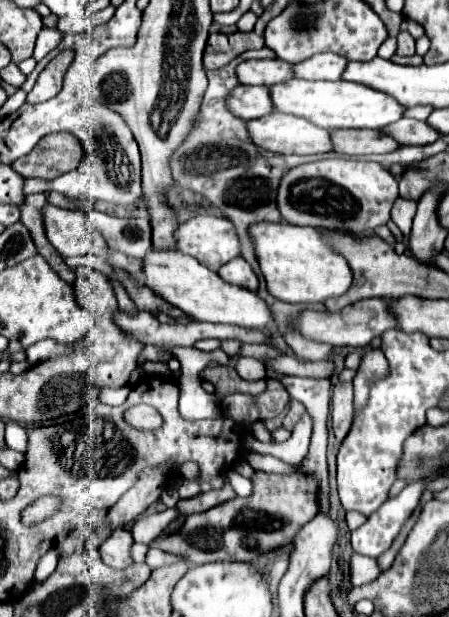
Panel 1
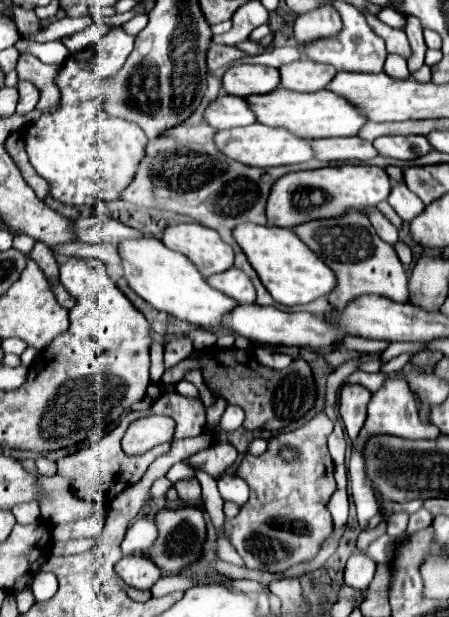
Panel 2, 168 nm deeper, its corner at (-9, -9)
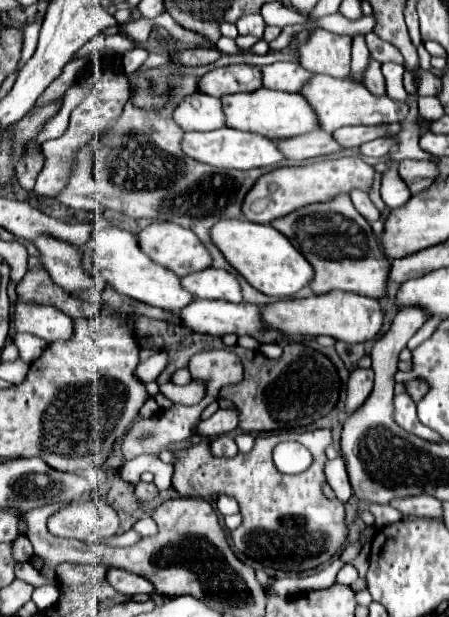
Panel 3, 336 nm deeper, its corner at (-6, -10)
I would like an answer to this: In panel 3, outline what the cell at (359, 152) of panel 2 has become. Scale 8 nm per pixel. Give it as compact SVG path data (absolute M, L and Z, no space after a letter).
M315 130L309 134L299 134L297 138L283 138L277 140L277 148L289 160L309 160L317 156L327 156L339 152L341 146L333 140L331 134Z

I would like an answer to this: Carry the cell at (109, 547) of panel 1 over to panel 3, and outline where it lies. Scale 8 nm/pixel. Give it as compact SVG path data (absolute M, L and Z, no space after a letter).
M111 568L107 572L107 582L121 594L125 596L133 596L137 592L143 594L151 594L153 592L153 584L137 574L131 574L127 570L119 570L119 568Z

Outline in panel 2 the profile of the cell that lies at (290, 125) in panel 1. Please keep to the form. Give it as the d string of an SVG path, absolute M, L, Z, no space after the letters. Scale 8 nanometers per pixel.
M254 123L254 125L248 125L248 127L218 131L216 133L216 145L230 159L236 159L236 161L252 165L252 167L274 167L274 165L304 163L304 161L314 159L314 155L316 155L316 153L312 153L310 139L296 137L296 133L292 133L288 129L266 127L266 125L260 125L260 123Z

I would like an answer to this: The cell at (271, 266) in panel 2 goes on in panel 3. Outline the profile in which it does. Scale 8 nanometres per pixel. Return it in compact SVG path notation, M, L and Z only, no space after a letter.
M225 220L217 222L211 230L213 244L225 256L225 260L259 292L275 298L291 298L313 278L311 264L299 250L273 226L255 224L249 220Z

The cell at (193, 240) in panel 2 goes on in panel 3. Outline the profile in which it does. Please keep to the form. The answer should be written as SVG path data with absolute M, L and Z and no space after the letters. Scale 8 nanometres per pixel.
M173 222L149 224L147 228L143 228L137 234L137 244L141 246L141 250L145 254L149 254L149 258L153 258L153 262L157 262L169 270L175 270L177 276L185 276L185 274L205 270L207 266L211 266L211 254L205 250L205 246L199 242L199 238L191 230L187 230L179 224L173 224Z

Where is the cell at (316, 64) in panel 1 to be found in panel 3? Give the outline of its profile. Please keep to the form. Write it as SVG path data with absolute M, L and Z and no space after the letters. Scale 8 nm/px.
M275 62L261 68L261 82L265 88L281 92L299 92L299 88L313 74L305 70L299 62Z

